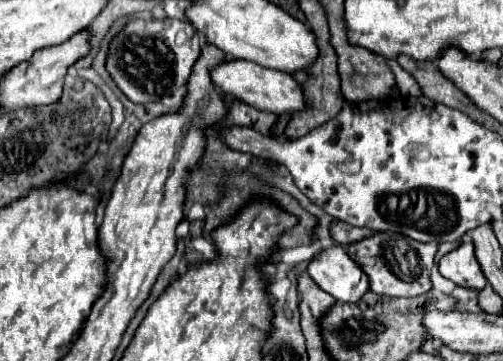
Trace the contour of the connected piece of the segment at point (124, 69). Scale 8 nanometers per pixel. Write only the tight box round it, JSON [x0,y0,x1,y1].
[105,20,201,104]

